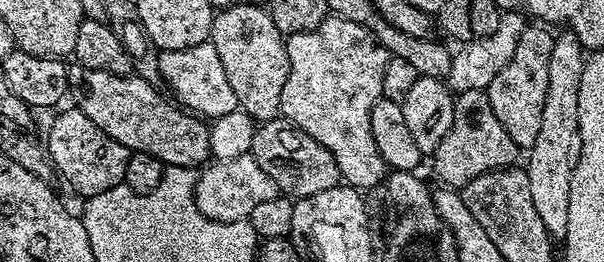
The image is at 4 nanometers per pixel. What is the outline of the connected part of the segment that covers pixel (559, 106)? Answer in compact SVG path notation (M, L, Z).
M573 32L554 36L552 62L548 62L548 98L544 98L544 115L536 142L529 148L530 161L524 164L528 186L532 186L532 206L544 221L544 230L555 241L565 241L568 234L568 202L572 190L572 174L582 153L580 138L580 78L584 74L586 56Z

